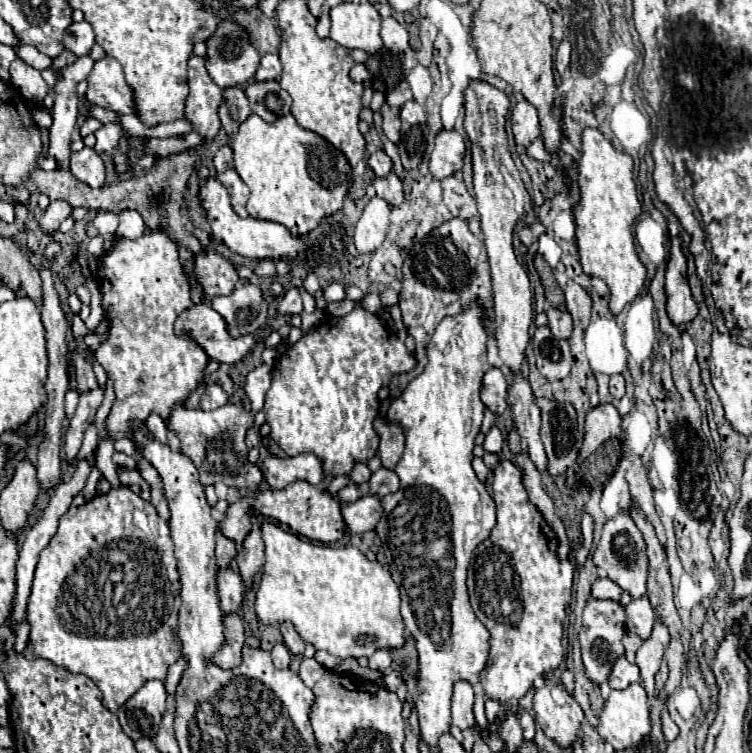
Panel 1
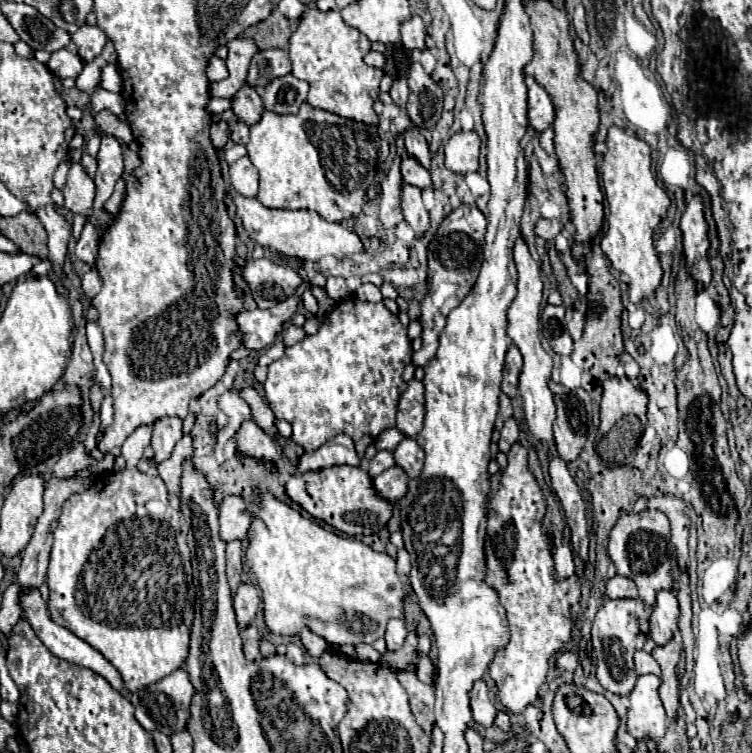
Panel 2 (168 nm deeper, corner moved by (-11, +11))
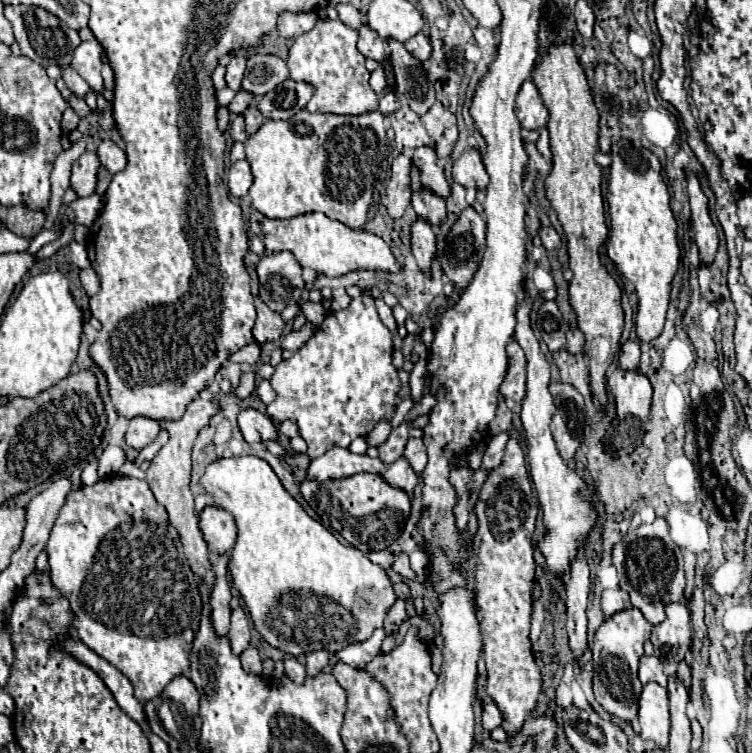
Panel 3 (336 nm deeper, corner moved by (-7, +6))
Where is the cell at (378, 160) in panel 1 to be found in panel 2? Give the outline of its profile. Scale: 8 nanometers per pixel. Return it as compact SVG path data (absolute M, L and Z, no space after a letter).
M413 156L405 158L403 164L401 164L401 174L403 174L403 180L411 186L417 186L417 188L433 188L433 182L431 182L431 174L429 170L425 170Z

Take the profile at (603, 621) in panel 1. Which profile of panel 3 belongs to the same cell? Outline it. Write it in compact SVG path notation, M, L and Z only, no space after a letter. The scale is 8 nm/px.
M625 609L619 611L611 617L607 617L599 629L595 631L593 637L593 667L595 667L595 677L593 677L593 693L595 699L601 703L605 711L611 715L625 719L631 723L637 717L637 701L639 693L643 689L641 681L637 679L637 665L639 657L643 655L643 643L651 635L651 623L639 613L639 609Z

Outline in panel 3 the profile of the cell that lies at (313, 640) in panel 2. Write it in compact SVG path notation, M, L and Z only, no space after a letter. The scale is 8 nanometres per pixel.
M321 649L321 651L311 651L311 653L305 655L307 675L315 675L315 673L323 671L327 663L329 663L329 651L325 651L325 649Z

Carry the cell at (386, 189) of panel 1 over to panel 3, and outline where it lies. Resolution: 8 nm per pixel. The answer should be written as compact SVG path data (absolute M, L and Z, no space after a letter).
M421 217L411 223L411 251L413 251L421 271L425 271L429 275L431 259L435 255L435 233L433 233L431 225Z

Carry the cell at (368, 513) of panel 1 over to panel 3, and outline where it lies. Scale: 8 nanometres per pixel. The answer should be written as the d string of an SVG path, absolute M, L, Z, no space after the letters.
M399 457L399 461L391 463L387 467L387 471L383 473L383 479L397 489L403 489L407 493L413 491L413 487L417 485L417 473L407 465L407 461L403 457Z

